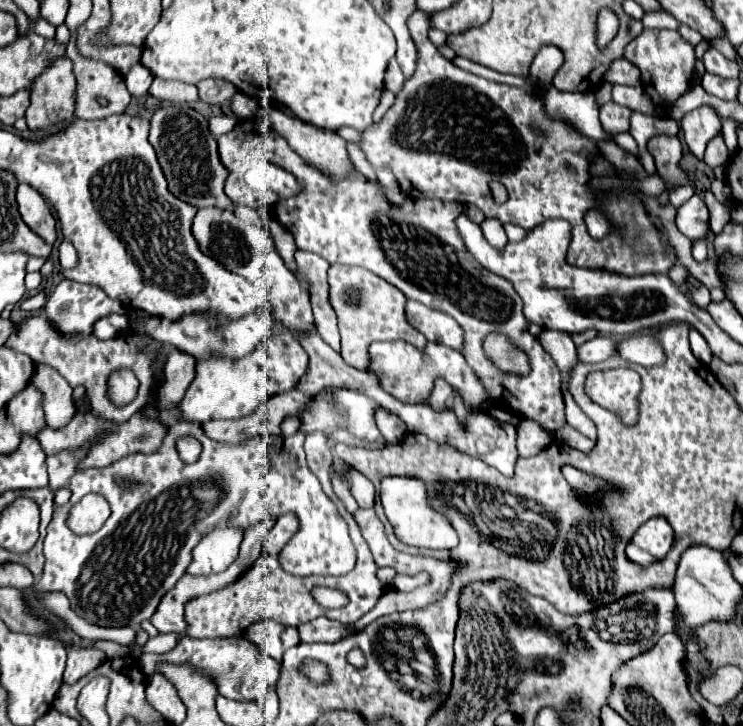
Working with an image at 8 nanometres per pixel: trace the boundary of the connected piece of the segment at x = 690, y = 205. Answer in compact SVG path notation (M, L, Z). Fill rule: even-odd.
M693 194L687 202L683 202L677 208L675 222L677 222L677 228L689 240L703 238L709 232L709 210L707 210L705 202L697 194Z

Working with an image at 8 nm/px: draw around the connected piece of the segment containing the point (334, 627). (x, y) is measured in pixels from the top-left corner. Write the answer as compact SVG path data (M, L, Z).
M325 616L299 626L301 642L337 642L353 632L355 632L353 628L349 628L337 620L329 620Z

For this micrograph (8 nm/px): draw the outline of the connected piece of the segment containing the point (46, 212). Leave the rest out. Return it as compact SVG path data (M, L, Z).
M19 184L17 188L17 204L19 204L19 214L23 222L39 234L47 244L55 244L57 240L57 228L55 228L55 218L41 194L29 184Z

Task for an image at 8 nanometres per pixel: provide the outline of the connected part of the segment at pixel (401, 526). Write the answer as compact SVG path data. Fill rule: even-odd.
M386 477L380 485L380 500L387 520L393 526L395 536L409 546L431 548L431 550L451 550L457 546L457 532L451 522L427 504L427 490L422 480L410 477ZM417 502L419 508L417 510Z

